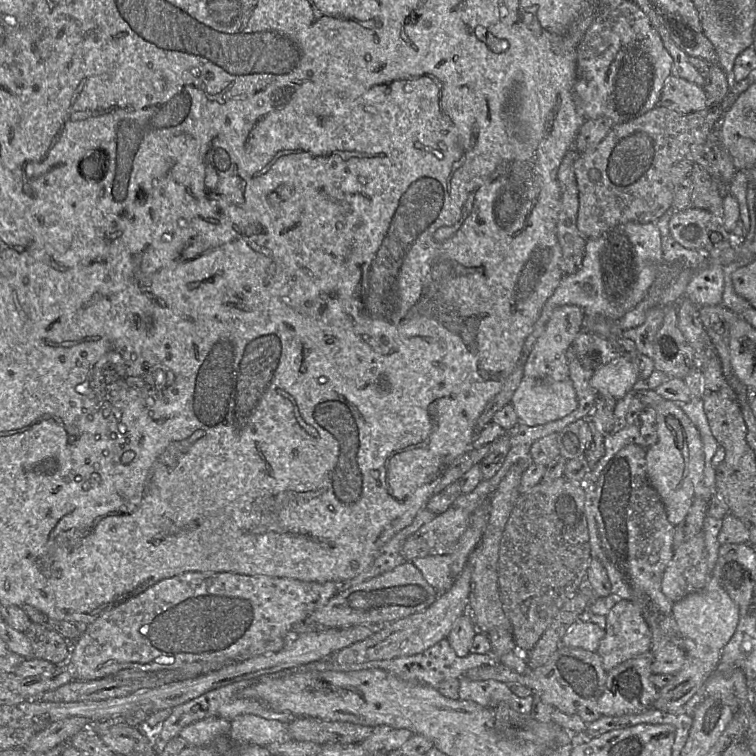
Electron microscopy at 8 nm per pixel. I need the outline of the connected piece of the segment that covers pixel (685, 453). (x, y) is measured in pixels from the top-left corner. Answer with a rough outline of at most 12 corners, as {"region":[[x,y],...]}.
{"region":[[677,403],[655,406],[646,474],[675,527],[704,469],[697,429]]}

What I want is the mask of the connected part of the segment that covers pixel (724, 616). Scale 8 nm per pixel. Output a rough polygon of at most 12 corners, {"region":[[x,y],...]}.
{"region":[[714,578],[674,603],[685,661],[652,708],[683,706],[715,672],[739,607]]}

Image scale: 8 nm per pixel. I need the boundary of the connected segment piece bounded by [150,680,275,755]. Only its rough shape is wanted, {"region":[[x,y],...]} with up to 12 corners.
{"region":[[244,680],[211,689],[170,709],[150,745],[160,754],[185,726],[242,714],[275,719],[260,701],[239,697]]}

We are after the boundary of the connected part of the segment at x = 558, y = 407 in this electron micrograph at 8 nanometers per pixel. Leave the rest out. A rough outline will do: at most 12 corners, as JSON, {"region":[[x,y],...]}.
{"region":[[523,377],[510,404],[528,427],[577,407],[570,380]]}

